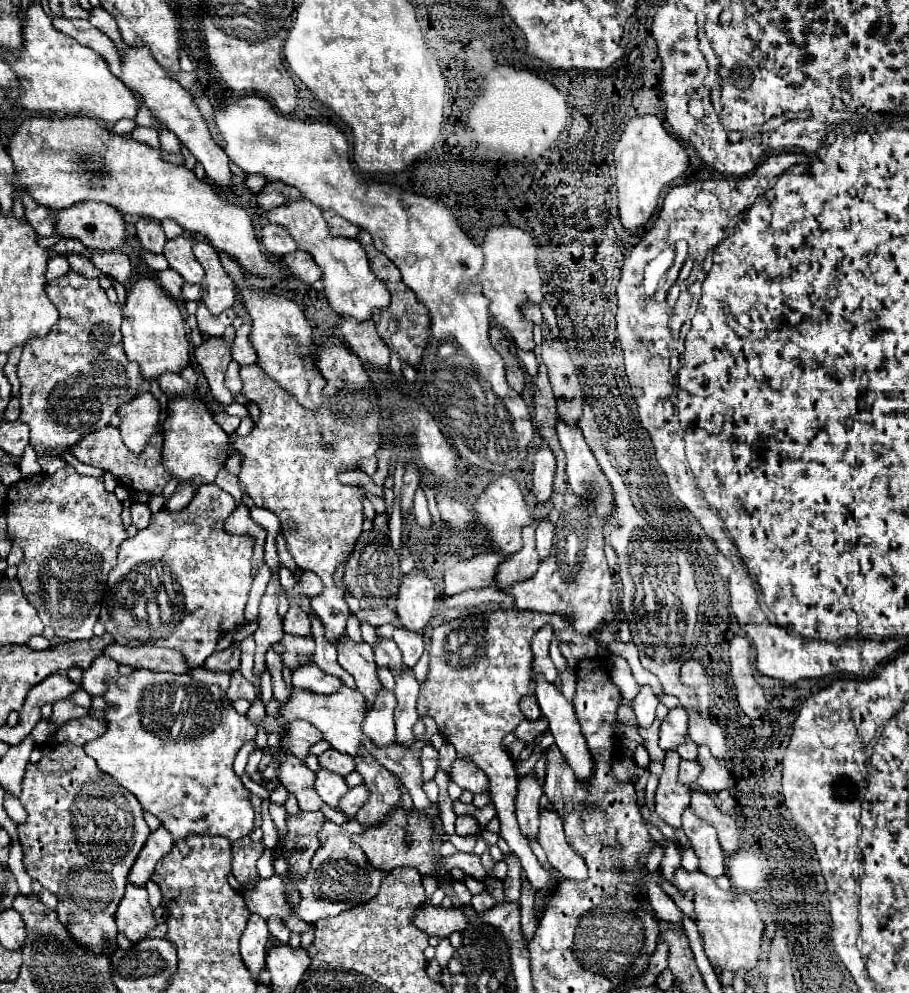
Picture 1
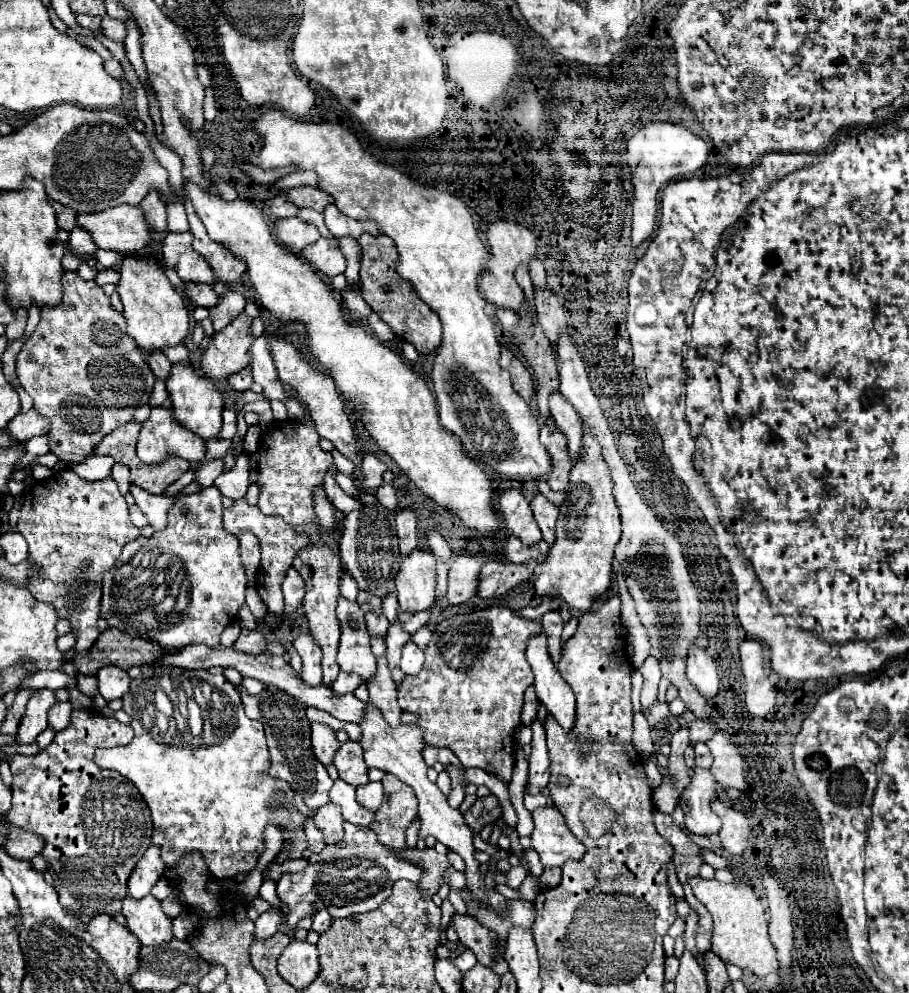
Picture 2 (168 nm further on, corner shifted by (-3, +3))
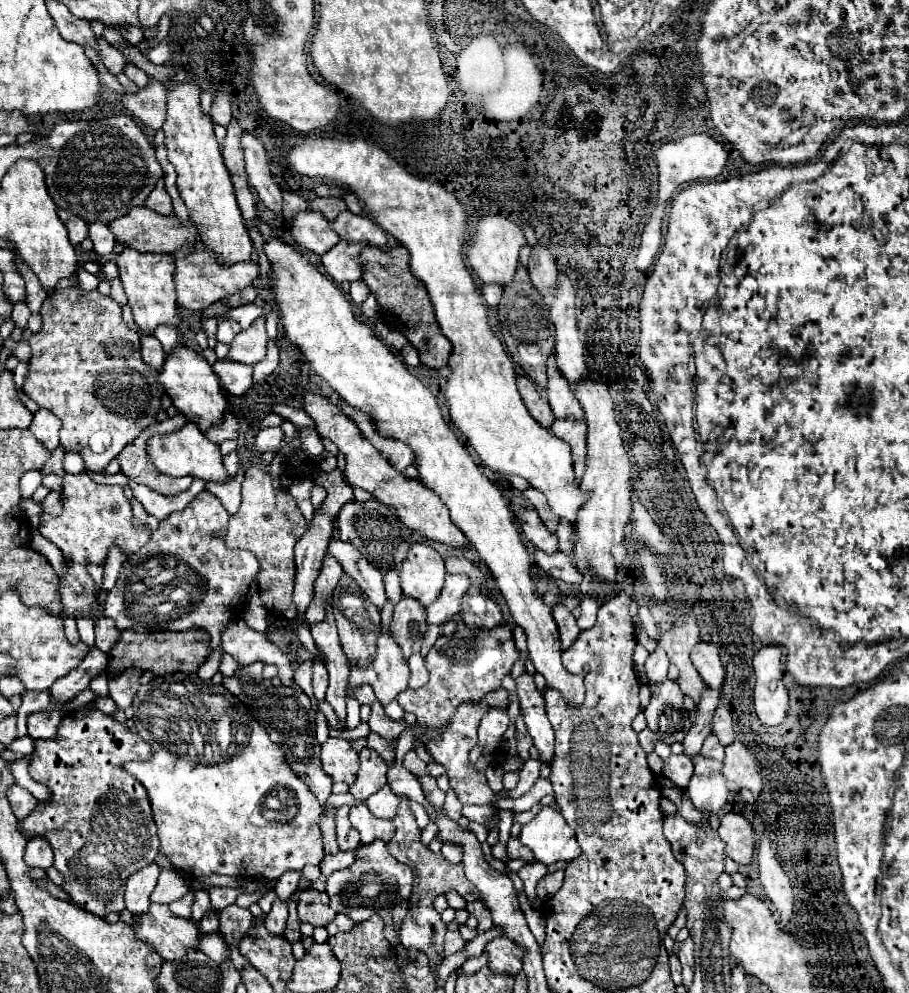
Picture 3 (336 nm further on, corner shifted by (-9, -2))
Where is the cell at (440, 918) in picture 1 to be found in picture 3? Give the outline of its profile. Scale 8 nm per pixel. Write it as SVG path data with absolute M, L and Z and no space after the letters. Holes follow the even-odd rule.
M496 937L486 945L486 953L490 957L488 967L496 973L518 975L522 971L522 949L516 947L514 941L506 937Z

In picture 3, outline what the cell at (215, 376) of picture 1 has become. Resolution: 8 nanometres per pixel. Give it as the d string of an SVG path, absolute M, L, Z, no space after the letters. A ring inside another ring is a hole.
M258 317L248 329L240 331L234 337L234 341L230 343L228 359L246 363L246 365L256 365L258 361L262 361L266 355L266 343L268 343L264 323L266 323L266 319Z

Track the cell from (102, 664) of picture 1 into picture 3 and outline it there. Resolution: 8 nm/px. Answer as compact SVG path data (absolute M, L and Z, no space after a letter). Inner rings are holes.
M126 669L122 675L118 675L118 679L110 681L110 697L122 711L132 705L132 699L140 687L140 677L142 677L142 671Z

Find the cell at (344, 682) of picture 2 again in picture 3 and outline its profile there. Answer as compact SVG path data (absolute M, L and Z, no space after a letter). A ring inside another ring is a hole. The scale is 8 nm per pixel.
M364 685L364 687L356 689L356 691L354 691L354 697L360 701L360 705L372 705L372 703L374 703L374 699L376 699L374 691L372 691L368 685Z

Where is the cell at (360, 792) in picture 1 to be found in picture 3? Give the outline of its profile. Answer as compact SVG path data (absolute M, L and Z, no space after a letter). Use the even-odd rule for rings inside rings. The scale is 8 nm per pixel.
M384 785L380 791L370 795L370 799L366 799L368 809L380 819L394 819L398 803L400 803L400 797L394 795L388 785Z

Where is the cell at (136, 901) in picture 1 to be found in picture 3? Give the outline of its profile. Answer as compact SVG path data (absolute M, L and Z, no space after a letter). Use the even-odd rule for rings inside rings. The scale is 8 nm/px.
M152 903L150 911L134 917L136 937L156 949L164 961L176 961L186 955L188 949L198 947L198 927L190 919L176 917L168 905Z

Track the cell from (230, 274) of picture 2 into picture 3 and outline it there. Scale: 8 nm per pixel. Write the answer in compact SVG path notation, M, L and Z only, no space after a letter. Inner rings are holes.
M194 81L170 83L168 87L168 115L164 123L168 161L178 173L178 191L190 211L202 243L212 249L224 265L248 261L252 255L252 239L244 225L242 213L236 203L230 173L222 161L220 145L212 131L212 119L200 109L200 89Z

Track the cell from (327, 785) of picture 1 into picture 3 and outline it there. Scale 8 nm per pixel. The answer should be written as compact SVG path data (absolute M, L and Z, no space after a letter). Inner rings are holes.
M358 805L350 809L350 823L360 831L362 843L374 843L374 841L384 841L388 843L394 835L394 823L376 819L366 805Z

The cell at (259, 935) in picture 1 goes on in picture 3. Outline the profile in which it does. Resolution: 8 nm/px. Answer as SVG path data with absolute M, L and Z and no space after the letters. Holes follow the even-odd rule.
M276 897L274 903L272 903L272 911L264 917L264 927L266 927L270 933L280 935L280 933L286 929L286 919L288 919L286 903Z

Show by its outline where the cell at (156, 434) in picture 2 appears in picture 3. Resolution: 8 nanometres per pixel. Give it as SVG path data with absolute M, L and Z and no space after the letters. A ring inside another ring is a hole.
M186 423L180 431L170 435L154 435L148 443L148 455L152 463L170 477L196 477L202 481L214 481L214 483L228 483L232 477L226 475L226 469L222 465L222 455L216 443L206 439L202 431L194 423Z

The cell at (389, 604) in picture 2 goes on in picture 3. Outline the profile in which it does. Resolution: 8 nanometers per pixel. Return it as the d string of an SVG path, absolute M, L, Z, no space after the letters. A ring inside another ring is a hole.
M388 569L384 571L384 587L386 587L386 595L392 603L398 603L402 599L402 591L400 591L400 579L398 579L398 571L396 569Z

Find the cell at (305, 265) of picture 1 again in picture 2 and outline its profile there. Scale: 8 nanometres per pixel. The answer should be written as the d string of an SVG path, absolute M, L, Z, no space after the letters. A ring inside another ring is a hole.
M320 238L314 244L306 246L302 250L302 258L306 262L310 262L314 266L314 270L318 270L326 278L332 278L332 276L342 274L346 270L344 256L338 250L338 242L330 240L330 238L328 240Z

